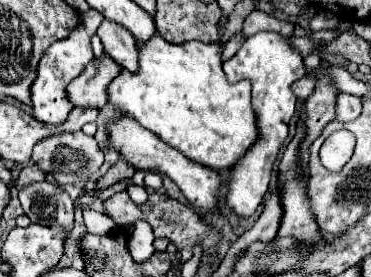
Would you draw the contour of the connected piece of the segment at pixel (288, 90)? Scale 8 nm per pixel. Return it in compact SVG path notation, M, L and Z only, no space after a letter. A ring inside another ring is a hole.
M258 32L250 36L240 46L240 50L222 64L222 70L230 82L238 82L244 78L252 82L252 108L258 118L260 138L248 150L248 154L230 170L226 196L228 206L236 214L250 216L268 192L272 164L288 136L288 122L296 112L296 96L292 92L292 84L306 76L306 68L302 64L300 52L296 52L286 38L276 32Z

